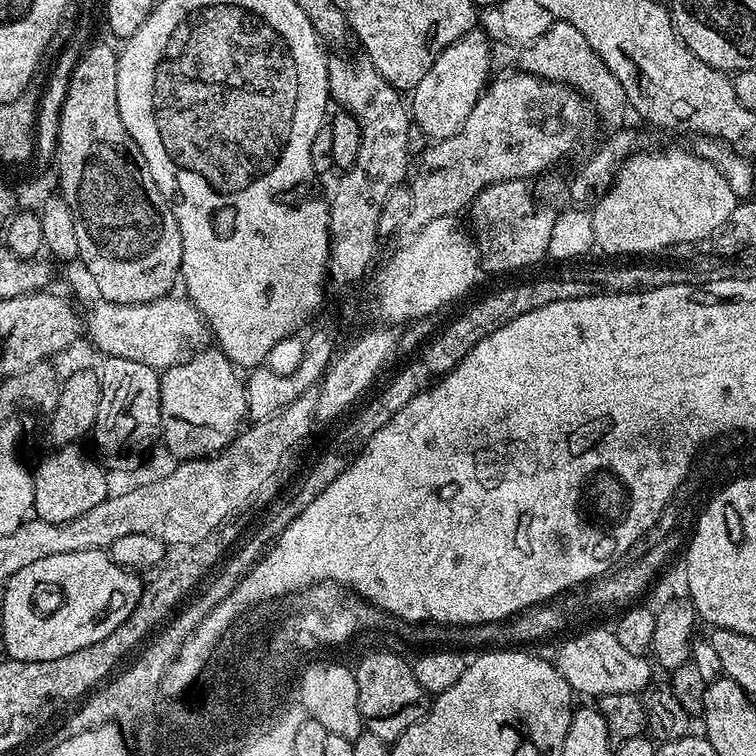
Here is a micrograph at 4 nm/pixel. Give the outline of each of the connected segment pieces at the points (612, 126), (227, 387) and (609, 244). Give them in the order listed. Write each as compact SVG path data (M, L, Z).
M555 21L542 38L532 44L525 44L519 49L515 67L531 76L539 76L541 80L553 80L559 84L568 84L575 88L588 101L593 113L608 127L608 130L620 130L625 127L624 119L630 116L626 90L622 90L622 82L610 74L610 66L590 50L590 42L582 38L582 33L574 30L570 22Z
M205 346L200 351L192 353L184 363L163 369L160 377L162 444L168 447L170 455L177 456L177 461L215 456L240 435L248 420L248 403L244 389L245 381L240 380L239 374L241 375L237 365L216 346Z
M668 148L665 152L648 152L645 156L633 155L617 171L611 188L599 197L596 208L591 209L594 222L595 247L604 252L617 252L622 258L636 258L639 252L660 252L671 244L695 245L711 232L716 232L730 210L738 203L730 182L709 160L696 155L695 151L684 148Z

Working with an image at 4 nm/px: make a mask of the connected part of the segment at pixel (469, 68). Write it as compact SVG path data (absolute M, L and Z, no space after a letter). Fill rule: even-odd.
M480 31L468 32L443 48L434 66L426 70L426 78L411 89L411 119L427 134L429 141L445 140L458 134L458 130L462 130L462 122L470 118L470 110L474 110L478 98L484 94L490 80L488 71L492 68L492 48L488 45L487 34Z

